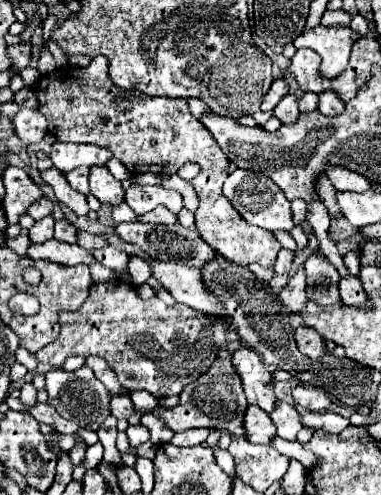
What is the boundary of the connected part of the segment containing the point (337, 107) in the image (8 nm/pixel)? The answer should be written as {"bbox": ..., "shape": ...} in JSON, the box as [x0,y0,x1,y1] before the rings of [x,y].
{"bbox":[319,90,343,116],"shape":[[[325,90],[319,94],[319,110],[325,116],[337,116],[343,112],[343,100],[333,92],[333,90]]]}

